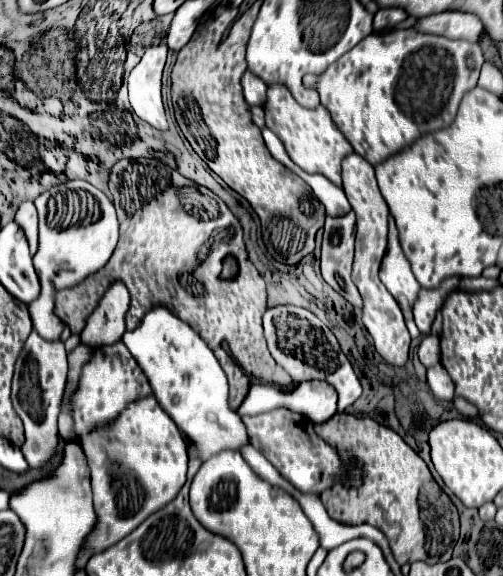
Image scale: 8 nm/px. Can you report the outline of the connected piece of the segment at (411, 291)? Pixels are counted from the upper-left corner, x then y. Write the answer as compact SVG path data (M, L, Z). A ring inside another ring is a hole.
M389 216L389 246L387 246L387 254L381 262L379 278L385 284L385 288L391 292L391 296L395 296L395 300L405 316L405 324L411 332L411 338L419 338L421 332L417 330L417 326L413 322L411 306L417 300L417 292L421 290L421 286L417 284L417 280L411 272L411 266L409 266L407 258L403 256L403 250L397 240L397 228L395 228L391 216Z

